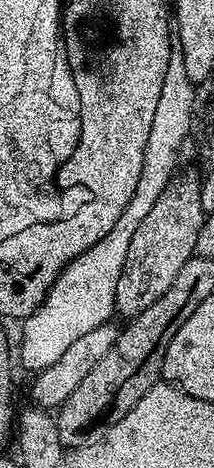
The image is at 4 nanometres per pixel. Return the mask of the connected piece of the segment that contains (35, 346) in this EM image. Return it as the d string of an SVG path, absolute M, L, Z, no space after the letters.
M170 45L150 136L147 137L146 151L143 152L142 172L126 210L119 216L119 220L115 220L111 232L107 232L103 240L91 244L87 252L63 267L48 294L41 299L41 305L20 323L21 358L29 372L47 368L47 364L55 364L55 360L63 356L63 351L74 340L91 332L91 328L99 328L114 315L115 284L119 284L123 260L127 260L127 248L131 248L131 236L135 236L139 220L143 220L143 216L151 212L155 200L159 200L159 192L163 192L163 188L178 169L177 157L181 154L181 145L193 126L193 105L197 102L197 94L193 90L196 90L194 83L190 82L186 69L183 68L181 47Z

